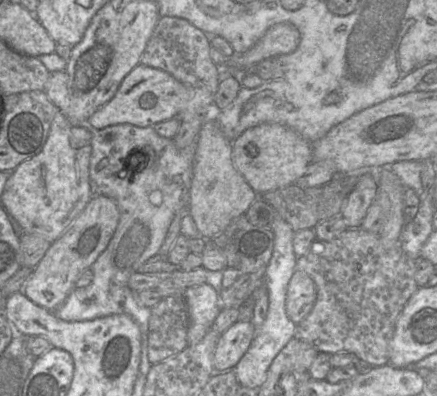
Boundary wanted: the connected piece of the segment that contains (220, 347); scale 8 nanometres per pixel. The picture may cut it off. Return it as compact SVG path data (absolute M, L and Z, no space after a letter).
M236 321L217 342L213 367L220 371L234 371L235 366L247 352L255 335L251 321Z

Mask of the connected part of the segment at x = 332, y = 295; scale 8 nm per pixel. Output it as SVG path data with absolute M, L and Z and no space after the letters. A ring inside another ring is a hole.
M348 228L333 240L313 241L309 252L297 258L296 270L307 273L313 279L317 287L317 300L311 312L296 324L294 337L310 344L318 353L348 352L367 366L388 364L388 346L397 318L419 288L414 278L415 260L401 249L400 244L385 248L378 234L361 228Z

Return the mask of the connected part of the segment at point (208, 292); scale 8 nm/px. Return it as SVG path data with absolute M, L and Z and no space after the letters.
M208 283L188 287L184 299L189 312L188 346L197 344L220 313L219 295Z

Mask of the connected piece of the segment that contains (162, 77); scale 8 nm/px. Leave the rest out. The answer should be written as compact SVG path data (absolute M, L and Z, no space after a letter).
M139 63L124 78L114 97L88 119L87 126L93 131L117 124L153 127L176 118L188 101L189 90L175 77L163 70Z

